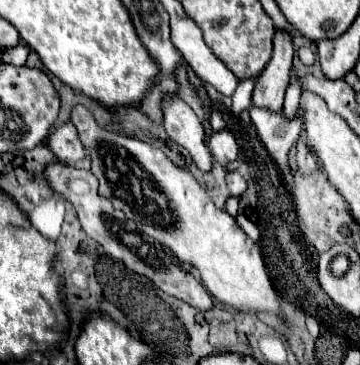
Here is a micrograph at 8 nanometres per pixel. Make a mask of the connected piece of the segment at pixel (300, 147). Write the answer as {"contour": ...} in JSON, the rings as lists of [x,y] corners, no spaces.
{"contour":[[[301,134],[301,138],[297,140],[297,162],[299,162],[299,170],[303,174],[309,174],[309,170],[317,168],[317,156],[311,148],[307,148],[305,134]]]}

